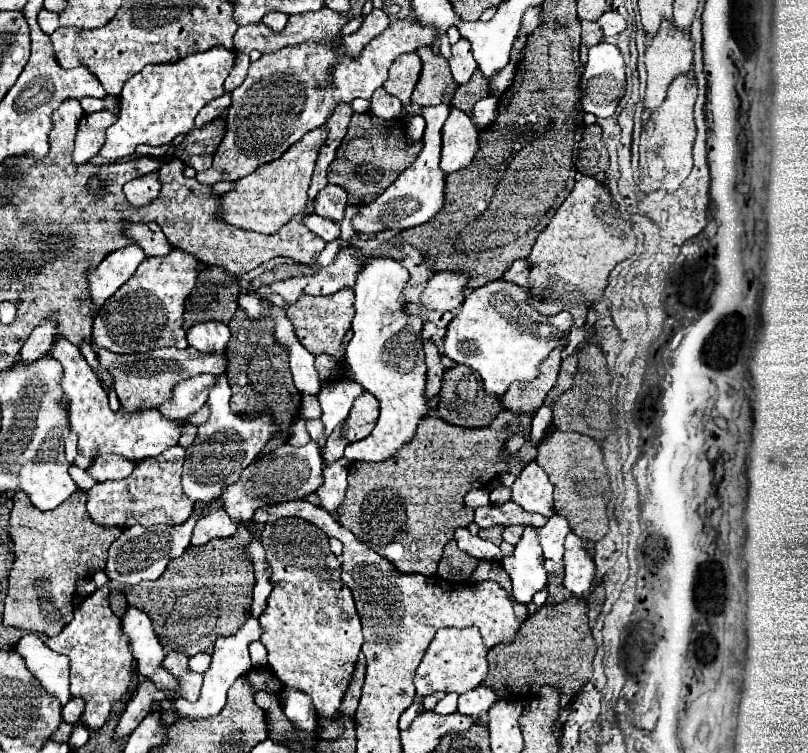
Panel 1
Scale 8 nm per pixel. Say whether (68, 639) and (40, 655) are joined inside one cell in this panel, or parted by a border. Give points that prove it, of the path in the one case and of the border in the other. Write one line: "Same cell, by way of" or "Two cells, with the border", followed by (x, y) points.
Two cells, with the border (44, 637), (44, 643), (51, 650), (69, 657), (69, 684), (72, 697)

